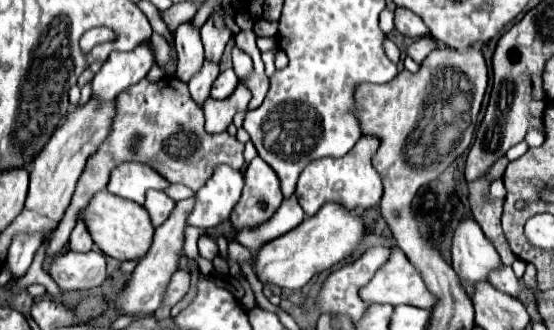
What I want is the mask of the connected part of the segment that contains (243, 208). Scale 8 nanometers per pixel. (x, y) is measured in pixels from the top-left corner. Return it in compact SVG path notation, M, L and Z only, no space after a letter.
M259 156L245 170L245 188L237 208L233 208L233 216L229 216L233 230L249 230L265 224L273 212L281 206L283 194L277 180L277 174L269 164L265 164Z

